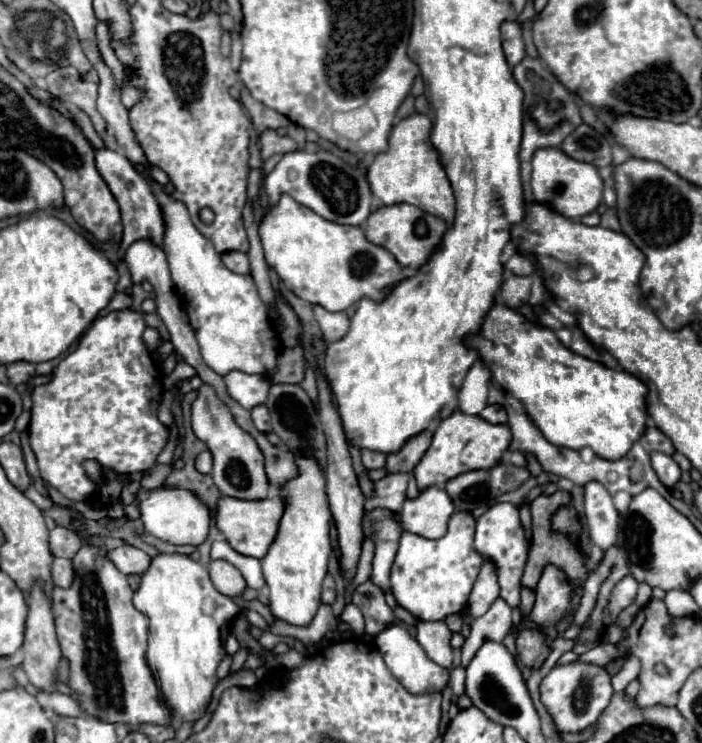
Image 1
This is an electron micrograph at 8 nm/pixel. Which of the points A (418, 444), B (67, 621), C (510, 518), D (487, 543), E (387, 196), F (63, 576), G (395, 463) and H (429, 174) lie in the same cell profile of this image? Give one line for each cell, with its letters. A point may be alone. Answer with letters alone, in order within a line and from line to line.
A G
B
C D
E H
F

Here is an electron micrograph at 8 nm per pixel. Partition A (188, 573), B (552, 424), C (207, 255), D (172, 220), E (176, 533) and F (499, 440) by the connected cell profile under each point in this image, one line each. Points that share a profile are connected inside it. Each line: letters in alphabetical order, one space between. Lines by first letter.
A
B
C D
E
F

